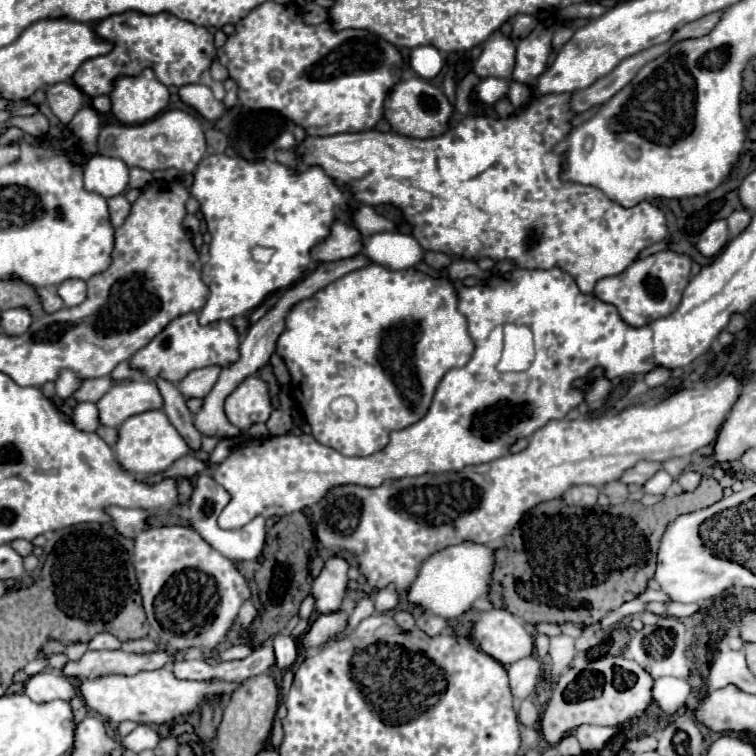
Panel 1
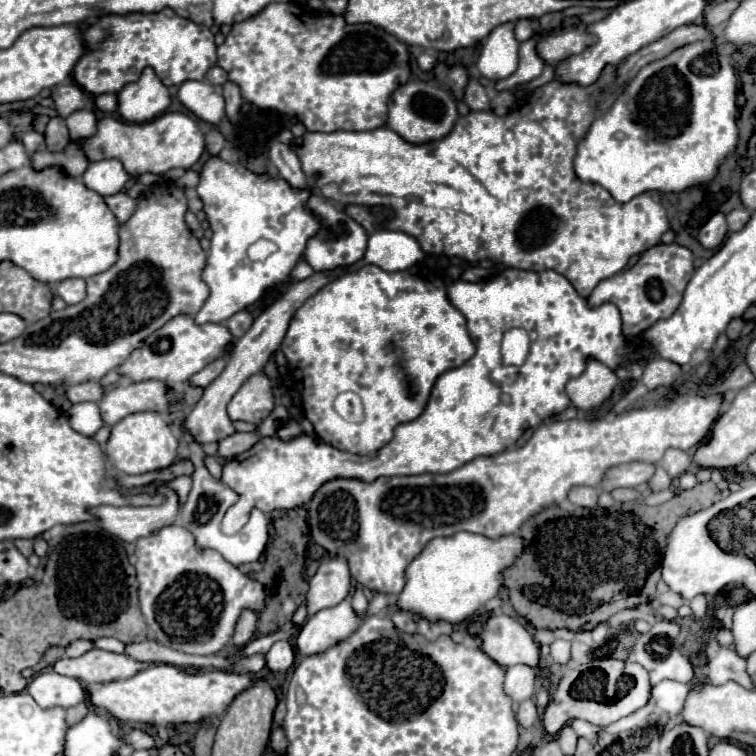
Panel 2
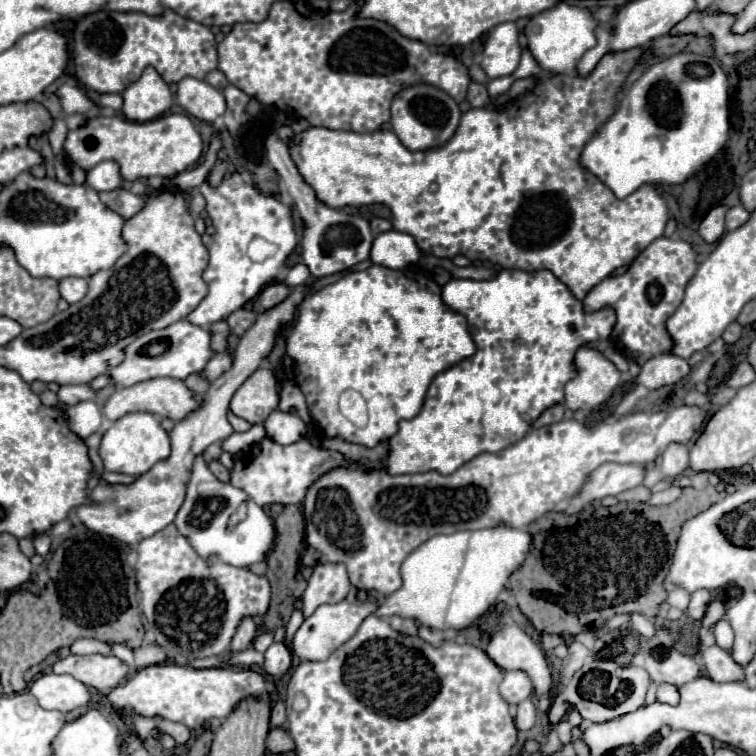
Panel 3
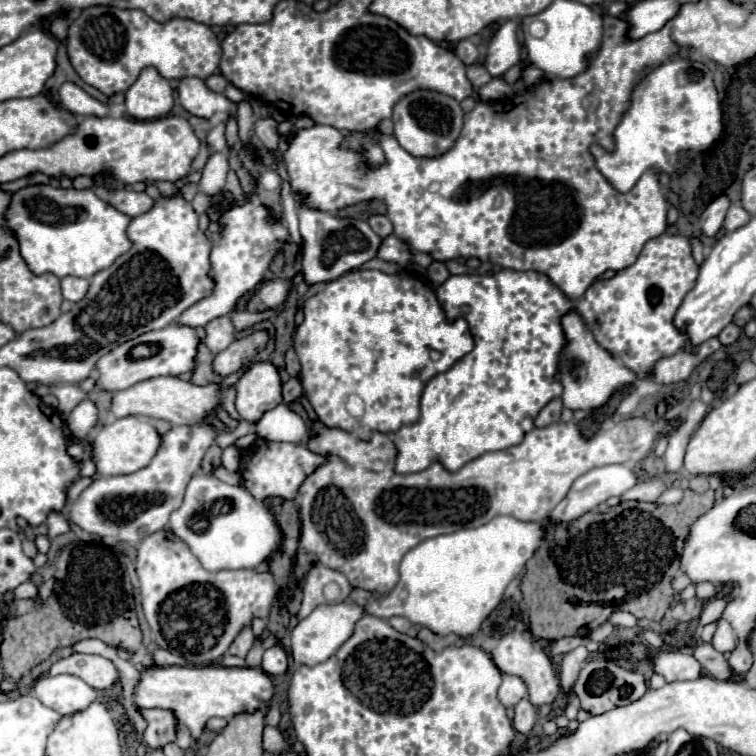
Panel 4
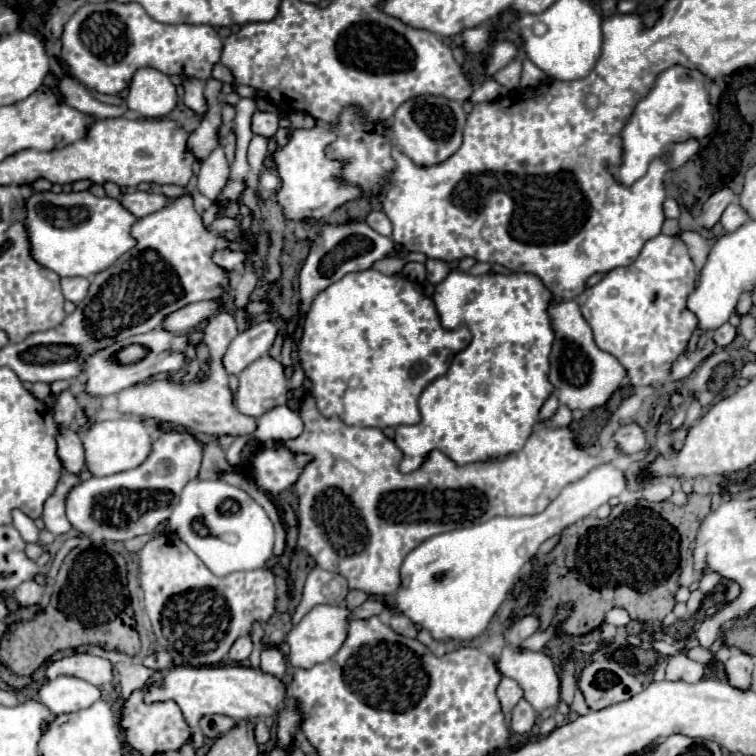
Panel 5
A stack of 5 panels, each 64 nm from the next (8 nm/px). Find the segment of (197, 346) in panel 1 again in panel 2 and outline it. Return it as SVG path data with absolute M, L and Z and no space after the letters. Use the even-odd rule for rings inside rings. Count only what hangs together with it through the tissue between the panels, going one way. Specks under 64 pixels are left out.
M176 316L168 324L164 324L160 330L150 334L140 348L136 348L128 360L118 368L118 374L126 378L128 382L142 382L142 380L164 380L168 384L180 384L200 372L206 364L212 360L224 356L224 350L228 342L232 342L232 334L224 324L204 324L198 326L190 316ZM160 338L168 338L172 348L166 354L156 354L152 344Z

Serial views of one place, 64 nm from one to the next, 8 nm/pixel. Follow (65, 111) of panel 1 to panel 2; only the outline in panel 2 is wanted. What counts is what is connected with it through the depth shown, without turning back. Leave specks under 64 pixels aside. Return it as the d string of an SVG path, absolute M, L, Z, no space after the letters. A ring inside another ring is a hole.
M58 84L52 92L52 98L54 98L54 104L56 104L56 110L62 118L70 116L72 112L76 110L82 110L86 106L84 102L84 92L82 92L82 98L80 98L80 90L76 84Z

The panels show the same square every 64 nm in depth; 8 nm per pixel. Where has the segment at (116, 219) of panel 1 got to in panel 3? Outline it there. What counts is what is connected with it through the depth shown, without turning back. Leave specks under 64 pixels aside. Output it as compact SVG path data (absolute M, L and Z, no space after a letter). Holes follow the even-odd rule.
M116 188L116 190L110 190L110 192L100 192L98 196L106 206L110 206L114 212L118 212L126 220L132 218L134 214L138 214L148 200L148 196L136 196L128 190L124 190L124 188Z

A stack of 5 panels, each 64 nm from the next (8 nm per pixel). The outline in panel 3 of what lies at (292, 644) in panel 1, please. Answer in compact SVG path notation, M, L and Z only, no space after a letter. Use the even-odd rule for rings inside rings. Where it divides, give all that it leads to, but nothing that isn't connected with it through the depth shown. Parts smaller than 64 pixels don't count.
M278 642L278 644L272 644L266 652L264 652L264 670L268 674L274 674L274 676L282 676L286 674L286 670L290 668L292 664L292 656L286 648L284 642Z

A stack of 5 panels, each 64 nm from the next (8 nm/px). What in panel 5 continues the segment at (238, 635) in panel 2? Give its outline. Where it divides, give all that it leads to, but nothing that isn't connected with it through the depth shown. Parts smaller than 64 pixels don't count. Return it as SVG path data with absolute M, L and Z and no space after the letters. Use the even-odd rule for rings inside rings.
M240 636L230 648L230 660L232 662L242 662L242 660L246 660L250 656L250 652L252 652L250 636Z

